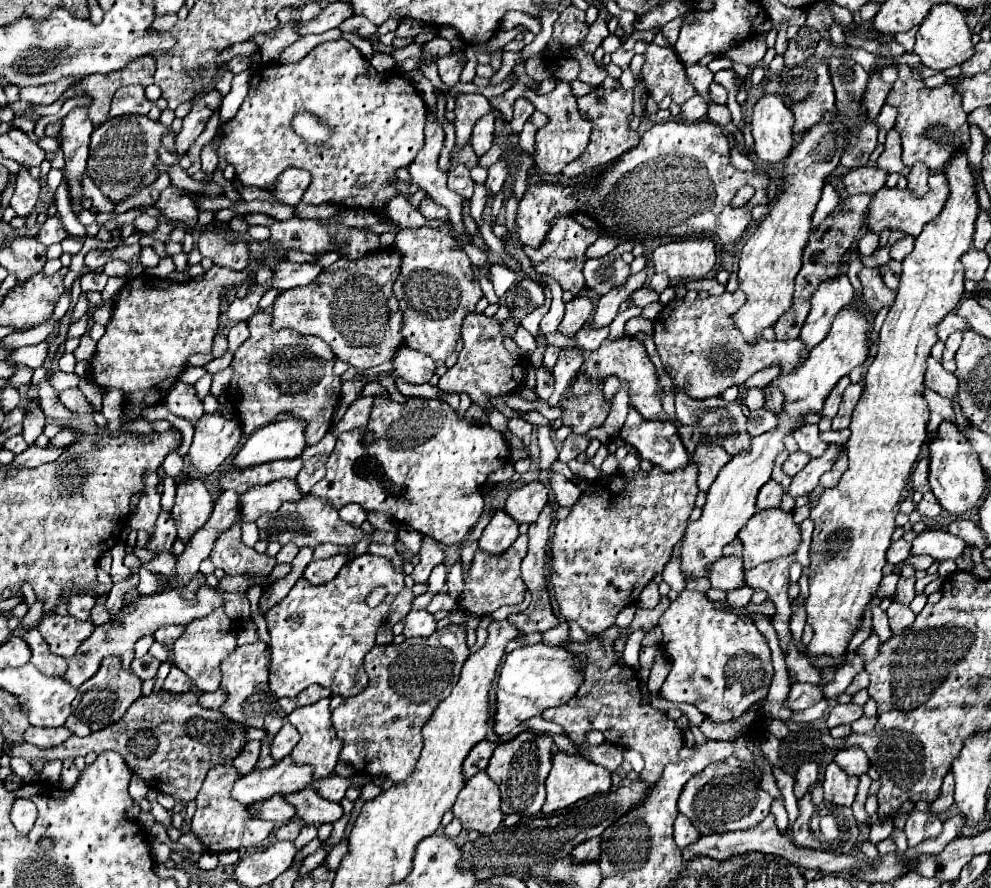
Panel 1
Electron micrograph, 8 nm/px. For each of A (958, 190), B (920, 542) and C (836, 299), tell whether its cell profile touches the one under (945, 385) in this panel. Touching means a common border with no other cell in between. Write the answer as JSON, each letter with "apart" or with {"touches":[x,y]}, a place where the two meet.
{"A":{"touches":[925,373]},"B":"apart","C":"apart"}

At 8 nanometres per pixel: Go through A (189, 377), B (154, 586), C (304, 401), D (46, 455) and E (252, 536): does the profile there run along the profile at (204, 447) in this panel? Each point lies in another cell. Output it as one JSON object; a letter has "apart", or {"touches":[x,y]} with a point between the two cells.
{"A":"apart","B":"apart","C":{"touches":[239,424]},"D":"apart","E":"apart"}

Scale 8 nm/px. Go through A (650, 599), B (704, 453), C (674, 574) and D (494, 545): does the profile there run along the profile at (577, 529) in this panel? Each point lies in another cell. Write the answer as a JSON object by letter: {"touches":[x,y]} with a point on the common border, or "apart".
{"A":{"touches":[642,590]},"B":{"touches":[697,474]},"C":{"touches":[668,561]},"D":"apart"}

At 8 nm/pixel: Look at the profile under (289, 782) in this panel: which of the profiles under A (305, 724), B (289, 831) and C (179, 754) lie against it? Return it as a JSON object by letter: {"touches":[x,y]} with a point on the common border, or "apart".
{"A":{"touches":[304,764]},"B":"apart","C":"apart"}

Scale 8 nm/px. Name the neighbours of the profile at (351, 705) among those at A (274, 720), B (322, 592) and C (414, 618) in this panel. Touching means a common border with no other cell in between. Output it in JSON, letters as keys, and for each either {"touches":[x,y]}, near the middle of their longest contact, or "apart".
{"A":"apart","B":{"touches":[366,673]},"C":{"touches":[421,637]}}

